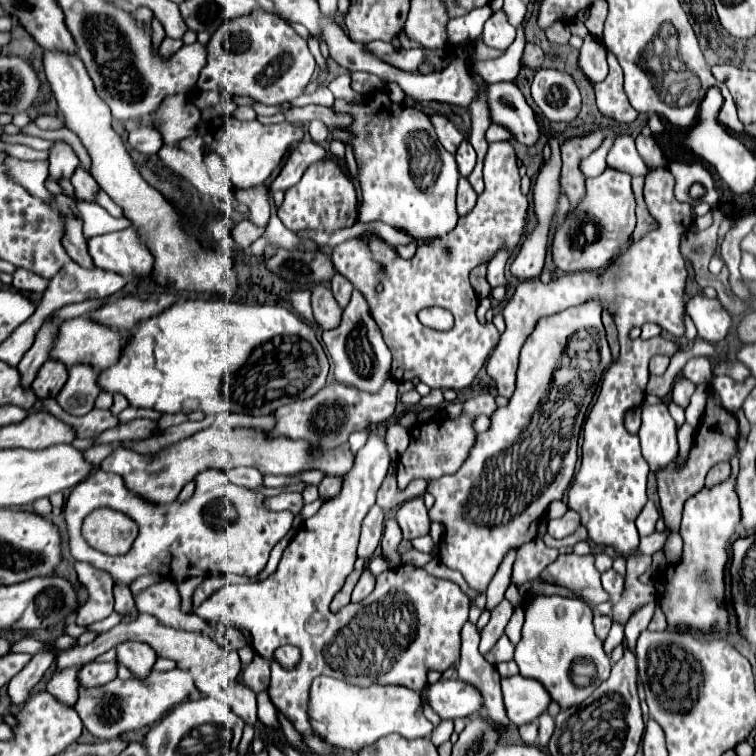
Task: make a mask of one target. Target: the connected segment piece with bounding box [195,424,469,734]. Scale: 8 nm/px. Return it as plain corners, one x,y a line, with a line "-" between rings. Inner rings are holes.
385,424
371,428
367,444
359,450
351,474
343,478
339,494
329,502
325,502
315,516
303,522
303,528
285,548
277,570
269,578
249,584
227,584
219,588
215,594
211,594
195,610
195,614
207,622
223,624
235,630
247,630
251,634
253,650
271,662
271,686
269,686
271,702
293,722
299,734
311,734
311,726
307,722
307,694
313,678
317,676
331,676
339,680
343,678
351,680
351,676
361,676
363,686
369,686
375,680
377,684
401,684
415,692
421,692
423,686
427,684
429,670
445,672
459,658
461,628
469,616
469,598
461,592
457,584
449,580
439,580
427,574
425,582
421,568
419,570
393,568
389,570
389,582
377,582
371,596
363,598
357,604
343,606
337,614
329,610
333,596
343,588
345,578
353,570
361,520
365,518
367,510
375,504
375,494
391,462
385,444
385,434
387,434
-
285,644
297,646
301,650
301,660
291,670
285,670
275,660
275,650

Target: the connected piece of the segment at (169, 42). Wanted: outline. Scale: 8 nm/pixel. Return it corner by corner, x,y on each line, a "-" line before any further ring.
165,38
165,40
161,42
161,46
159,46
159,54
161,54
163,58
171,58
171,54
175,54
181,46
183,46
183,42
181,42
181,40

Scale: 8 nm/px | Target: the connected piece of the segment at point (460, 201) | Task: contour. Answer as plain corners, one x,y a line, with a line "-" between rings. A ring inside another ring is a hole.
459,178
459,188
457,188
457,214
465,216
473,210
477,200
477,194
473,192
471,184
467,178

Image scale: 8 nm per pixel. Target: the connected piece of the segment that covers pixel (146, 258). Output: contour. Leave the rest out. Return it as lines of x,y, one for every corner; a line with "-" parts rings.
135,228
89,238
87,244
95,266
101,270
141,278
153,270
153,258
149,256
149,250
145,250
145,246
141,244

